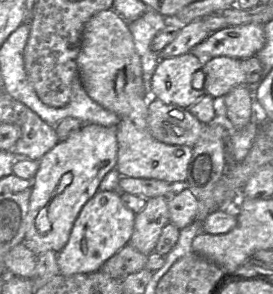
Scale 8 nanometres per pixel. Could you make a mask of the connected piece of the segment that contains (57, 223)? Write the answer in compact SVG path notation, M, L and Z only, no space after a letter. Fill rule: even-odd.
M83 124L68 138L59 141L39 160L39 167L32 179L24 244L36 255L45 251L59 252L67 243L74 222L85 203L99 190L103 177L116 168L118 142L115 127Z

